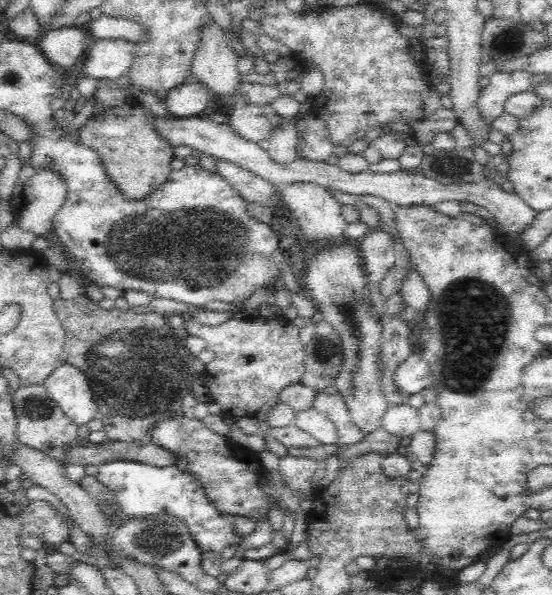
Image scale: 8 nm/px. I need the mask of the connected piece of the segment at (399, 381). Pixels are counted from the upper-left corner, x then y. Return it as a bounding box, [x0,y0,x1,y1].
[391,350,432,395]

